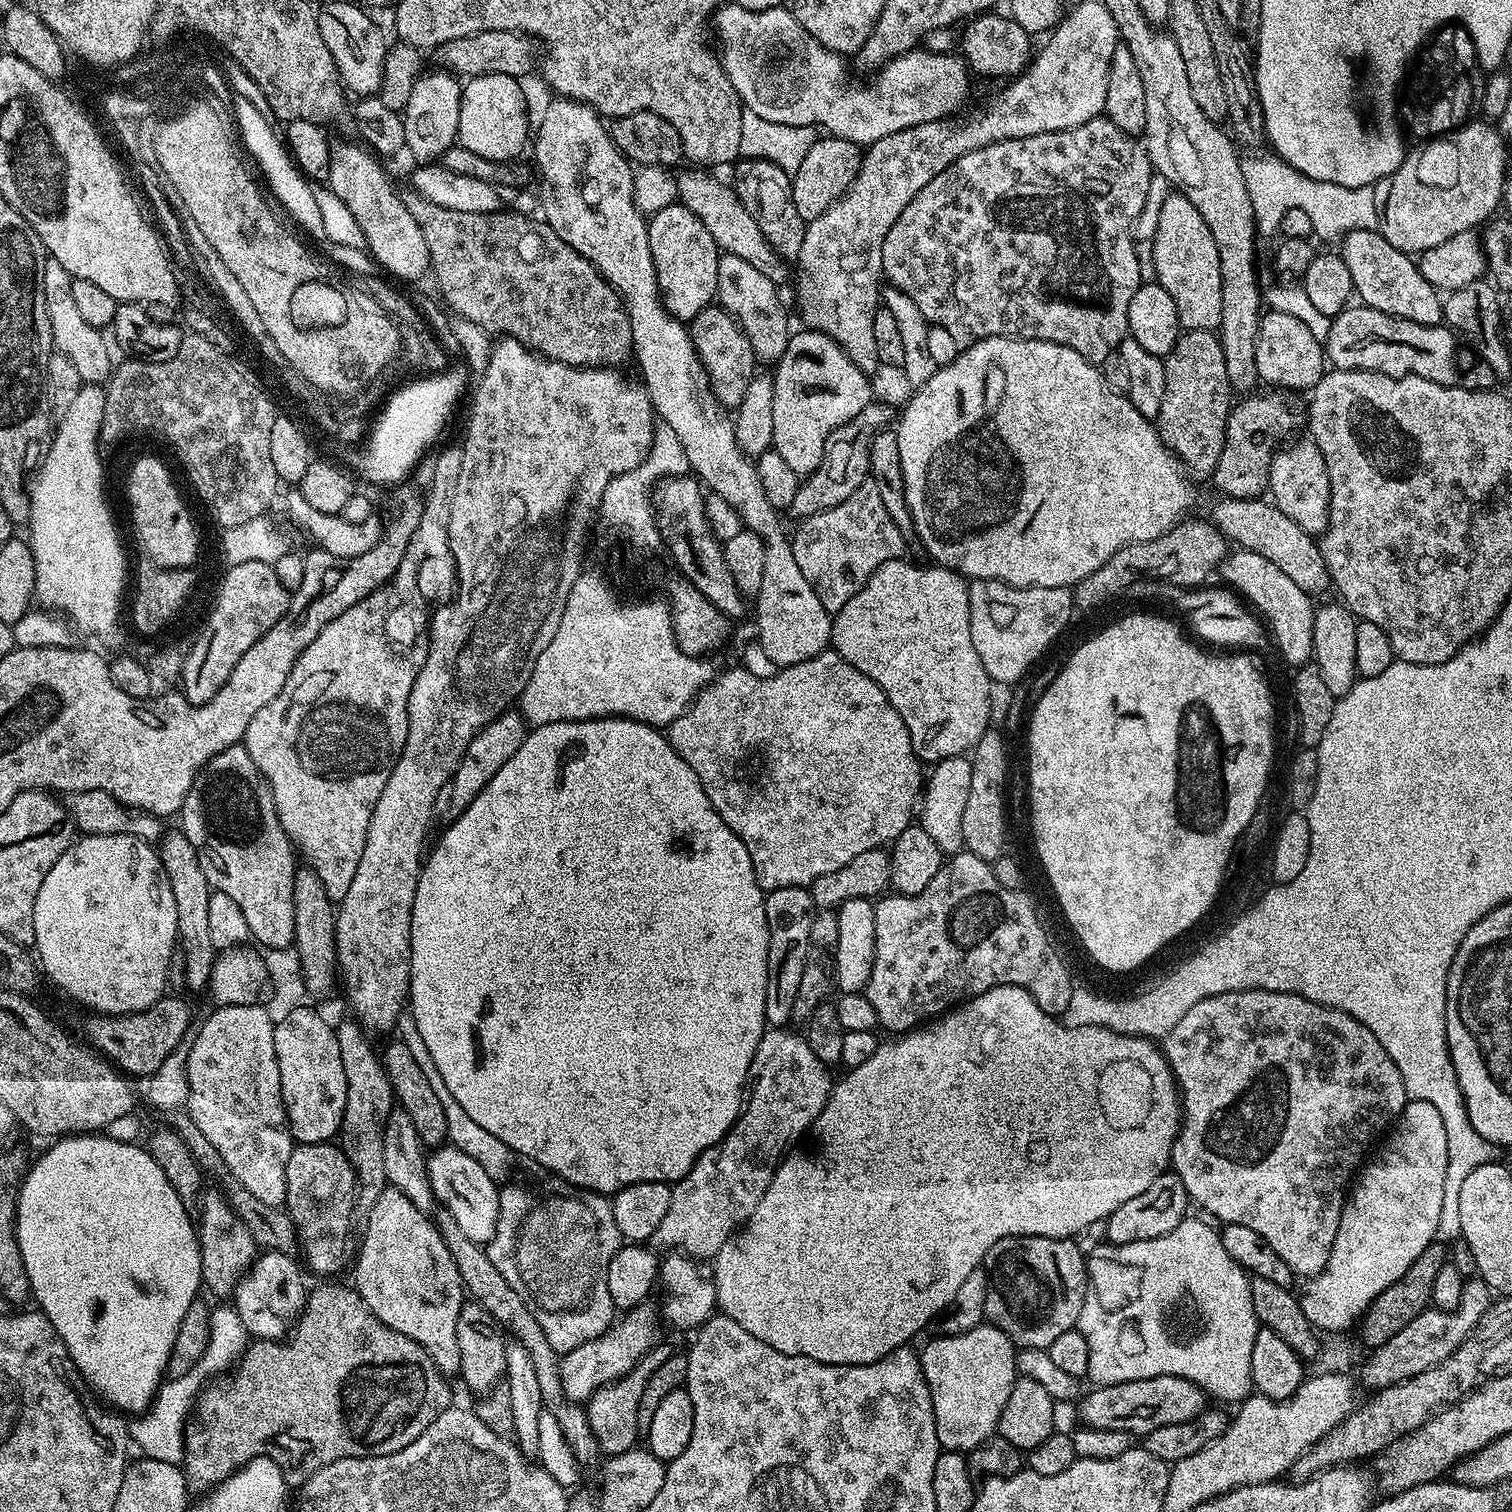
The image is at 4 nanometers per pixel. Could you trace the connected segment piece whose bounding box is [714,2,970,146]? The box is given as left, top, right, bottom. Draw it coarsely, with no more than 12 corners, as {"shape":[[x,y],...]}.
{"shape":[[784,8],[714,13],[747,111],[867,146],[951,117],[956,54],[913,50],[869,84]]}

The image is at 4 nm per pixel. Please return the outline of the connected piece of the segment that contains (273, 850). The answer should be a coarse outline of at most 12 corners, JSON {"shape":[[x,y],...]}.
{"shape":[[243,743],[178,813],[264,950],[295,934],[298,856]]}

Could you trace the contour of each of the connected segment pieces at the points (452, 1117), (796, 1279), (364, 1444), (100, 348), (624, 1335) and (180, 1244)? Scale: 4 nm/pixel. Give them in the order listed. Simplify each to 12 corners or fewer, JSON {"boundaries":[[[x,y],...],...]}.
{"boundaries":[[[411,1011],[396,1034],[445,1111],[449,1143],[505,1181],[512,1149],[487,1133],[447,1089]],[[994,986],[833,1083],[716,1308],[878,1362],[1169,1171],[1147,1036]],[[355,1287],[209,1383],[182,1467],[255,1456],[288,1485],[385,1456],[453,1407],[445,1373]],[[49,258],[46,314],[55,351],[86,384],[114,371],[105,333],[74,303],[73,276]],[[650,1305],[561,1355],[567,1400],[622,1378],[658,1337]],[[147,1147],[21,1180],[31,1299],[105,1405],[156,1399],[202,1288]]]}

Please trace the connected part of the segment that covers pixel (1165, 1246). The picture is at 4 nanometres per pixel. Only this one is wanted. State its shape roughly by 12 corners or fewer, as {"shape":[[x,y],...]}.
{"shape":[[1207,1219],[1097,1246],[1093,1385],[1253,1395],[1252,1282]]}

